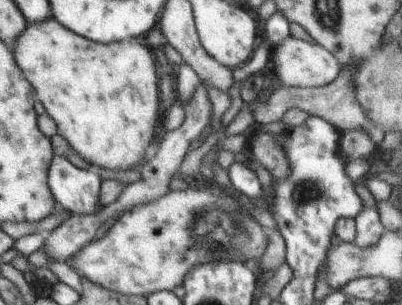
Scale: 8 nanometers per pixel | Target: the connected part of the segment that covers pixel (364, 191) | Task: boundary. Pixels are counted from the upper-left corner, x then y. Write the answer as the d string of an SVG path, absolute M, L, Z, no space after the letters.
M365 182L356 183L355 191L362 201L360 212L354 217L356 223L356 238L353 243L361 247L369 247L377 243L377 240L386 231L379 220L377 212L377 200L367 188Z

